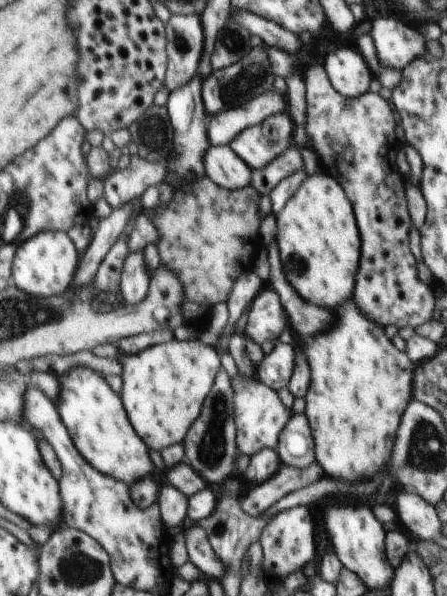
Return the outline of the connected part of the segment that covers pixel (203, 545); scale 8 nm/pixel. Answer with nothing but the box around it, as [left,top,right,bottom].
[183,525,227,580]

